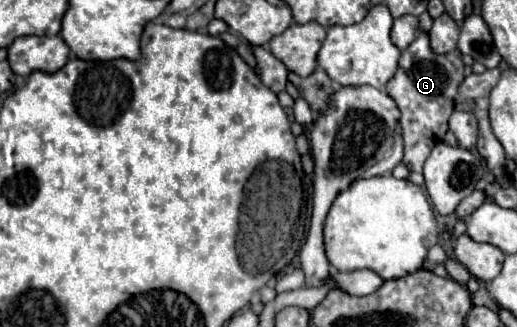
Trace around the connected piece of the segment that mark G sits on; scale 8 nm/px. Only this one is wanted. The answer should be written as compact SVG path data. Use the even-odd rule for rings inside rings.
M421 32L403 52L399 60L399 68L395 76L385 84L389 96L397 102L401 110L401 130L403 130L403 144L405 144L405 158L403 164L413 170L421 172L423 162L427 160L431 148L443 140L447 132L447 120L455 110L455 98L459 94L459 86L465 78L463 74L461 52L453 50L449 54L435 54L429 46L427 32Z

